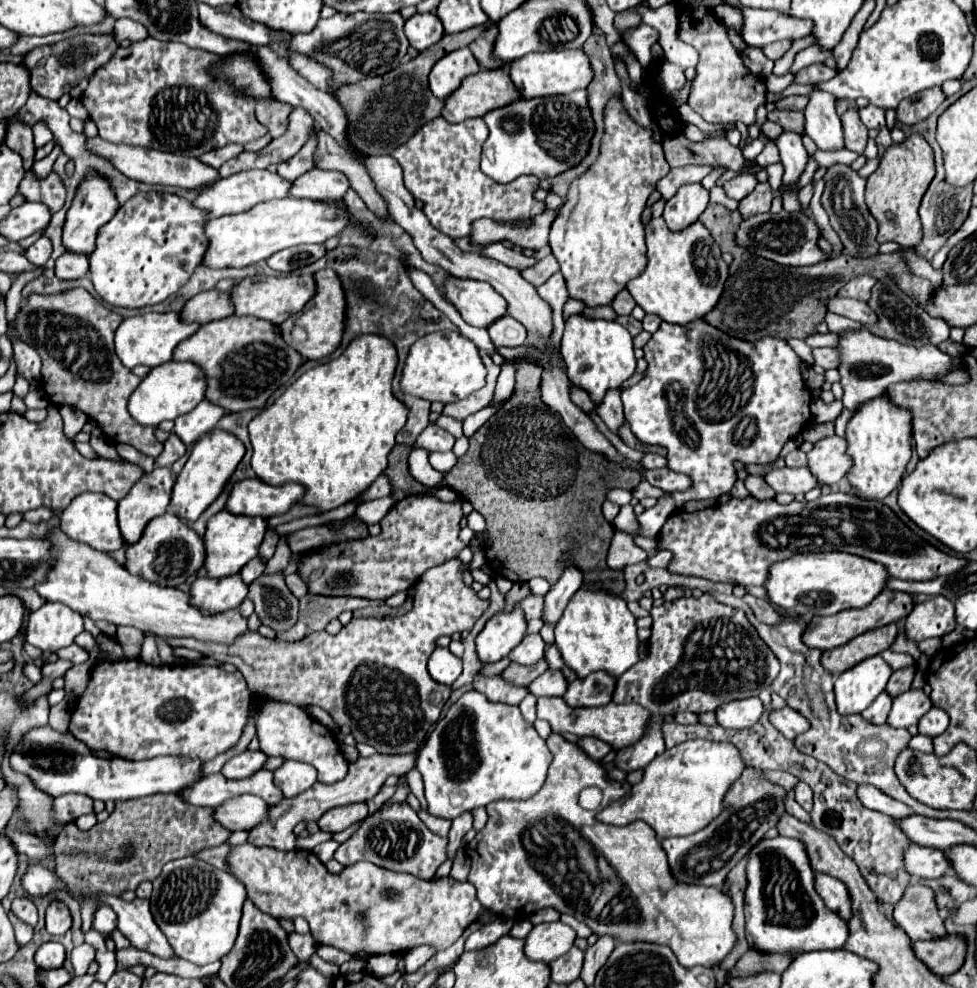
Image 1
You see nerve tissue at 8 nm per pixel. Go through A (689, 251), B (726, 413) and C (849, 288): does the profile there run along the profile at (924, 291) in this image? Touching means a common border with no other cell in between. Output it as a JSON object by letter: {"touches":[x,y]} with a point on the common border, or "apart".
{"A":{"touches":[711,235]},"B":{"touches":[739,338]},"C":{"touches":[853,276]}}

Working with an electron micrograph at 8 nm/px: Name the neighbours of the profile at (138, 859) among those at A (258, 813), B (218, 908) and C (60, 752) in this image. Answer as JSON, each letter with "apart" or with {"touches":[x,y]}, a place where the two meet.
{"A":{"touches":[219,822]},"B":{"touches":[170,861]},"C":{"touches":[147,795]}}

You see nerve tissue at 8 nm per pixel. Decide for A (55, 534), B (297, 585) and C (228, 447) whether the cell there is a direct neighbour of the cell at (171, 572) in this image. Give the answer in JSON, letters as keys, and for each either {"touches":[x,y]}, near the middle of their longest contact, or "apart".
{"A":{"touches":[147,579]},"B":"apart","C":{"touches":[178,515]}}

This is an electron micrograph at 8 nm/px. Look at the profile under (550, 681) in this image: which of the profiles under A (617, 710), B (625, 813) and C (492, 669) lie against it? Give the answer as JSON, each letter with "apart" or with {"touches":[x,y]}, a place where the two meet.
{"A":{"touches":[549,696]},"B":"apart","C":"apart"}

